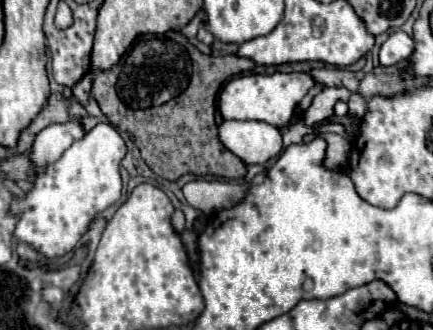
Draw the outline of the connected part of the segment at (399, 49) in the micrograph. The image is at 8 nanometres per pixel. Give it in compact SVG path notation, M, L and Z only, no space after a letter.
M395 31L389 35L389 39L381 45L379 51L379 63L389 67L389 65L397 65L401 61L405 61L411 53L413 53L415 45L413 39L405 33L405 31Z

